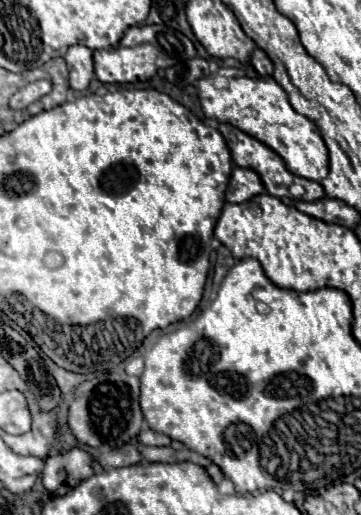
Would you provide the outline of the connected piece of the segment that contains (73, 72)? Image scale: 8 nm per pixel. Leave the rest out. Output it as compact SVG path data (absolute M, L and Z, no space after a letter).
M70 46L64 60L70 70L70 86L74 90L86 90L94 78L92 50L86 46Z

